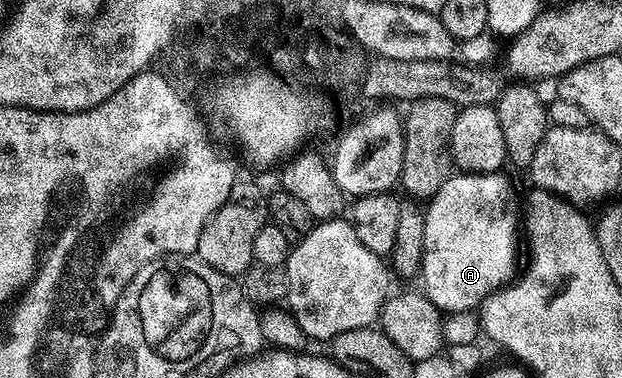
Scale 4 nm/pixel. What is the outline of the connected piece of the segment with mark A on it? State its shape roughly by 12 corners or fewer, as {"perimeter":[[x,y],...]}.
{"perimeter":[[455,173],[425,207],[421,289],[447,315],[515,277],[504,175]]}

